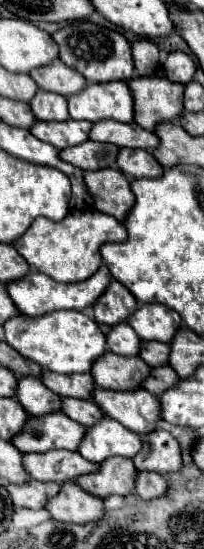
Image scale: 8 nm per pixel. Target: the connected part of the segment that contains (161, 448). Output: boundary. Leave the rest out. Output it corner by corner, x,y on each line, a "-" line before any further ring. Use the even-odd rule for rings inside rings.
155,428
149,434
141,434
143,448
133,458
137,470
153,470
159,474
167,474
171,470
179,470
181,466
181,450
177,440
163,428

